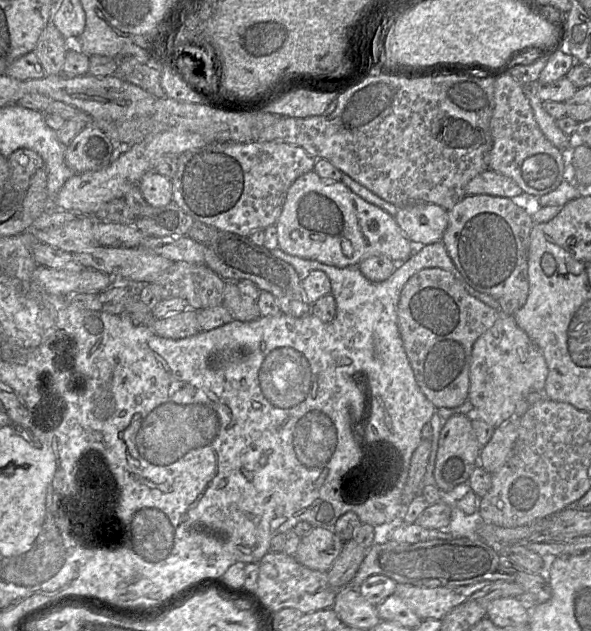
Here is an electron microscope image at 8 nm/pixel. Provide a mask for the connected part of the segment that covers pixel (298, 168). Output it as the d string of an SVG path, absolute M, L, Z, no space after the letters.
M283 141L208 143L183 152L178 157L178 169L172 177L173 202L194 220L218 230L241 236L276 224L290 186L301 175L314 169L316 158L302 147Z

